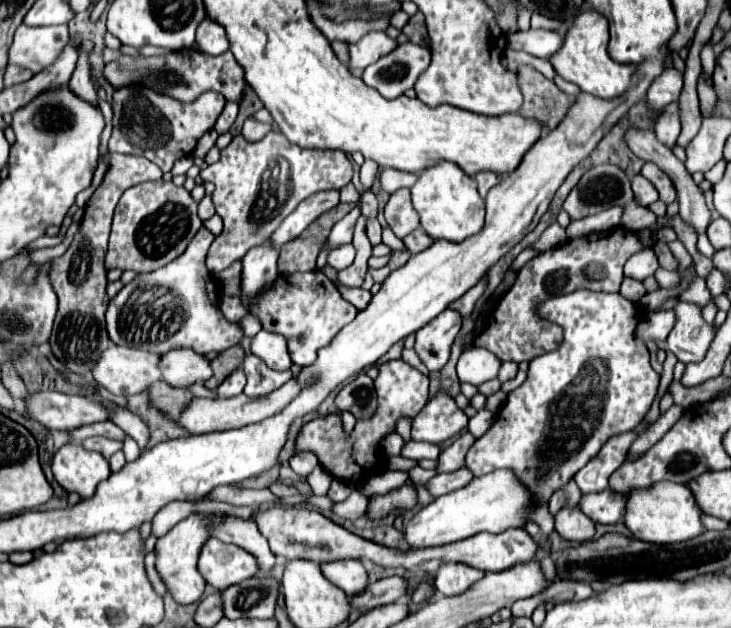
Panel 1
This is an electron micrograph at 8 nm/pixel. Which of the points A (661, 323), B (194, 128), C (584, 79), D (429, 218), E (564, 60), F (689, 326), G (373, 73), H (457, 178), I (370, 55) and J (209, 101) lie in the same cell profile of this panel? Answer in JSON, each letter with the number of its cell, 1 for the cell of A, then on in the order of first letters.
{"A":1,"B":2,"C":3,"D":4,"E":3,"F":5,"G":6,"H":4,"I":7,"J":2}

